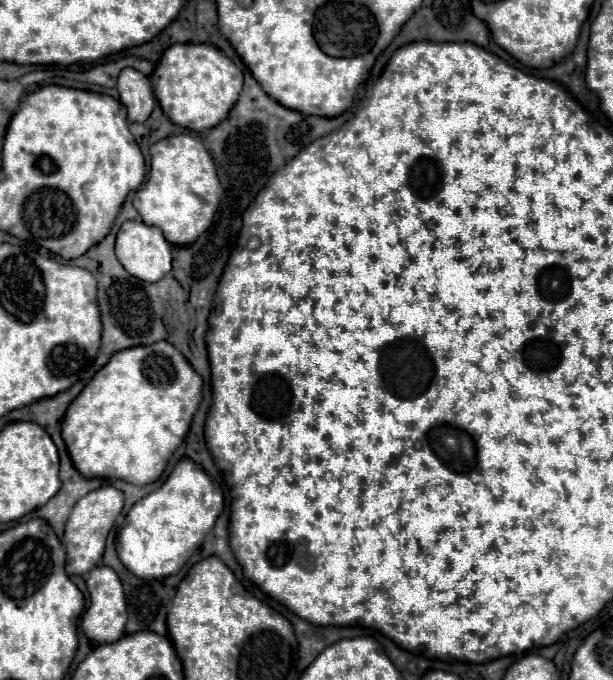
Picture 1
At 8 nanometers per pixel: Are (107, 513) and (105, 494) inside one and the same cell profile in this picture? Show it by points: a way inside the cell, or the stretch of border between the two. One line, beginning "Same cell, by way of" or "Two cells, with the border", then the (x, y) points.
Same cell, by way of (109, 505)

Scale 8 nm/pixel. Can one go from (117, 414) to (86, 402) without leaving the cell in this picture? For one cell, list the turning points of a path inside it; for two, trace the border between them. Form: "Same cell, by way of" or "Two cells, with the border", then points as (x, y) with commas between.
Same cell, by way of (97, 418)

